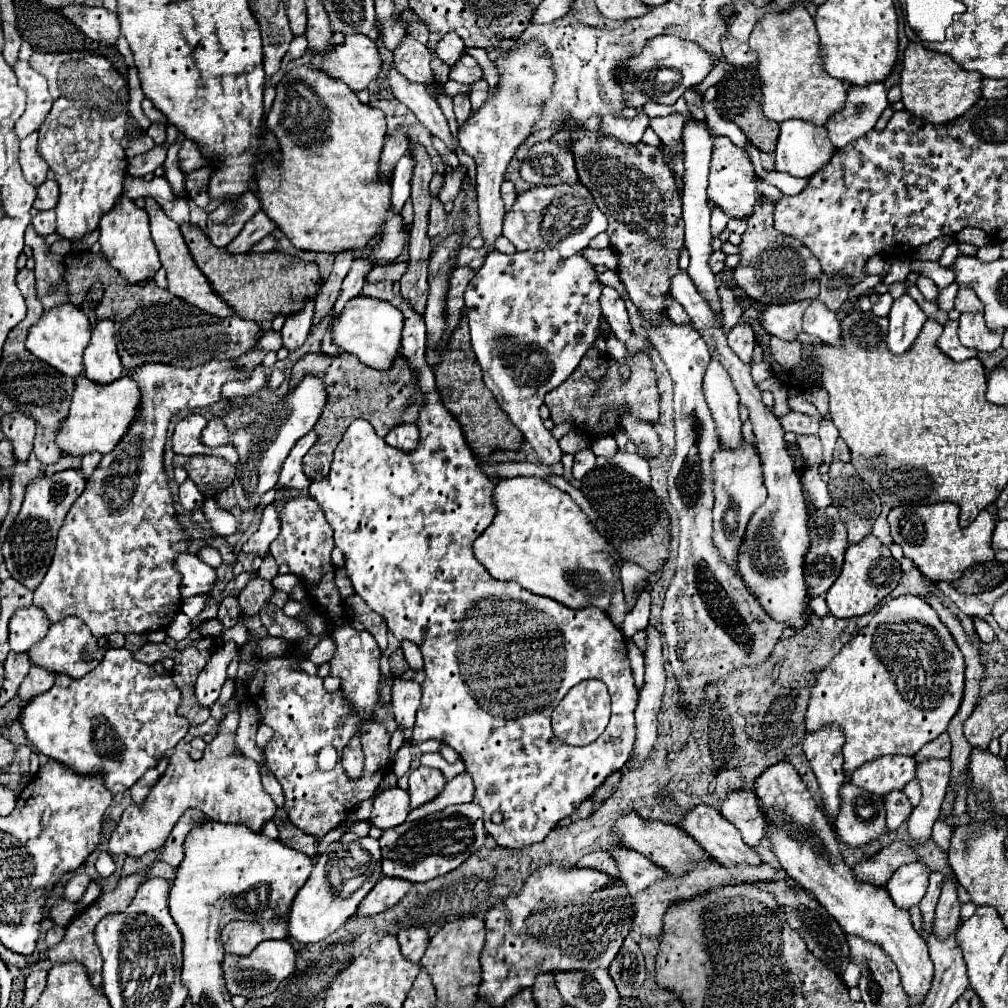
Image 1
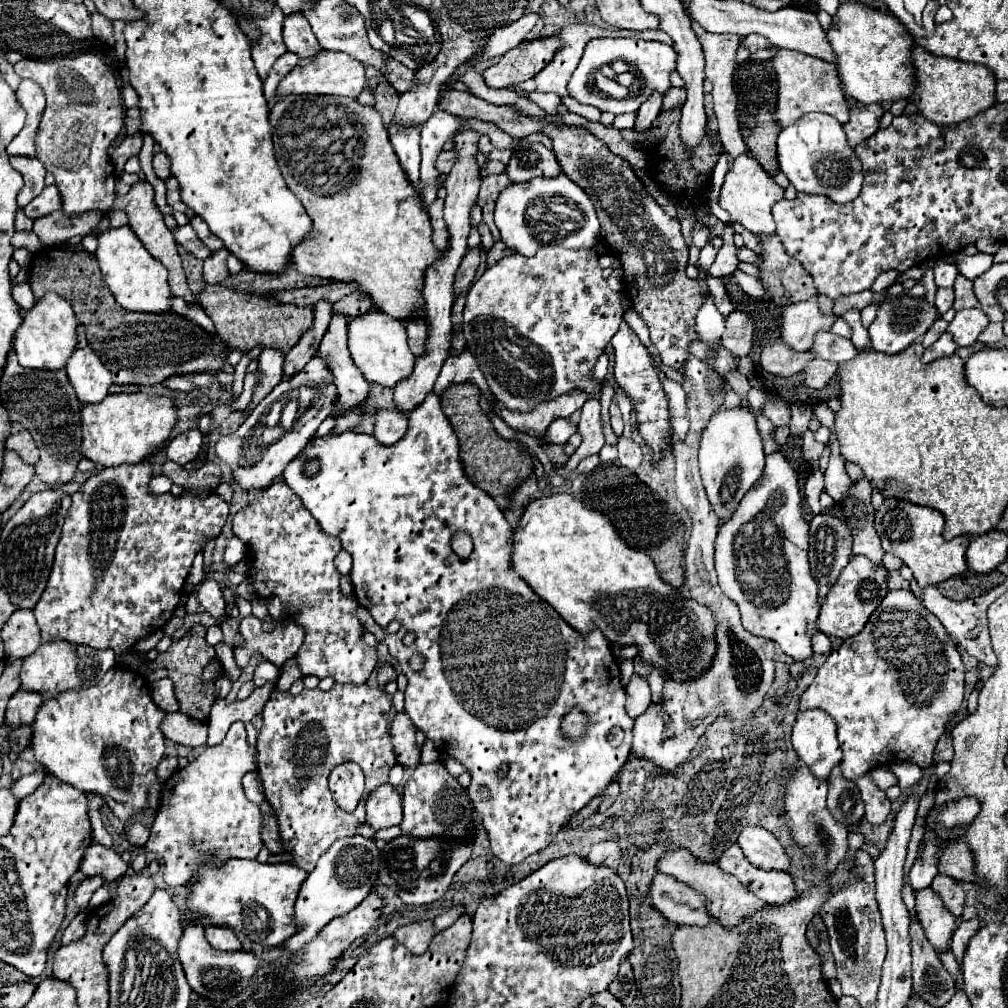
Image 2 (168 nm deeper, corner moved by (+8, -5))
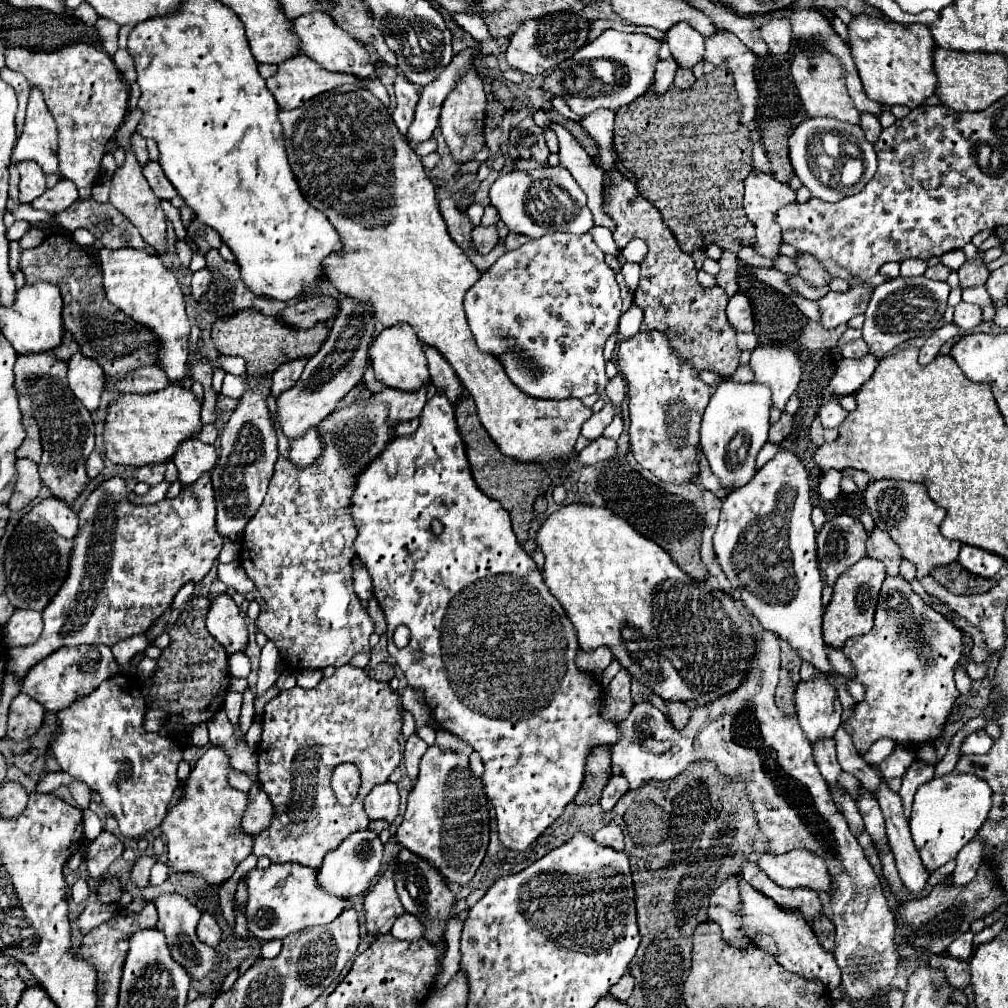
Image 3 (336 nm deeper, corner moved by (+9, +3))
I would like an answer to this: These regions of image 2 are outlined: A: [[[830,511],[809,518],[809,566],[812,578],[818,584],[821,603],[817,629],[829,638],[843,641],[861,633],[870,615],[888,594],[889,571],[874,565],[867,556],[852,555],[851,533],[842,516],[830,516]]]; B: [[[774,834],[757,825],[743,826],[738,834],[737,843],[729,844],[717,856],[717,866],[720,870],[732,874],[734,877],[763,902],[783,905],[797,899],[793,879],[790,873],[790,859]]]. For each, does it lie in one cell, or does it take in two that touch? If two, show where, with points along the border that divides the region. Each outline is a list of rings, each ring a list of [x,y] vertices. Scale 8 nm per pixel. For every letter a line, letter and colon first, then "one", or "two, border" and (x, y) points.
A: two, border (852, 555), (841, 569), (837, 580), (820, 602)
B: two, border (737, 843), (741, 852), (751, 864), (759, 868), (789, 872)

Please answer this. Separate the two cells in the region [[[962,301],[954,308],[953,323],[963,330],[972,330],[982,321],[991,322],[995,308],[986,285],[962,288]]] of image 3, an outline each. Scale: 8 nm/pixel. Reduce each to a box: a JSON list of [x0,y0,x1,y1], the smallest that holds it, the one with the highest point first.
[[962,285,995,322],[953,301,983,331]]

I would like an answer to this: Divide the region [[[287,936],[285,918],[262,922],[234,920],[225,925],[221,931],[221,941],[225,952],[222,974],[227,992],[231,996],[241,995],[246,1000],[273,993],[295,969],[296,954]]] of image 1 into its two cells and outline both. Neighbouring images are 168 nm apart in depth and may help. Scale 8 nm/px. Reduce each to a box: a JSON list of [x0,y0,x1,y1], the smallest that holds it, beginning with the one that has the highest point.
[[221,920,287,956],[222,939,296,1000]]

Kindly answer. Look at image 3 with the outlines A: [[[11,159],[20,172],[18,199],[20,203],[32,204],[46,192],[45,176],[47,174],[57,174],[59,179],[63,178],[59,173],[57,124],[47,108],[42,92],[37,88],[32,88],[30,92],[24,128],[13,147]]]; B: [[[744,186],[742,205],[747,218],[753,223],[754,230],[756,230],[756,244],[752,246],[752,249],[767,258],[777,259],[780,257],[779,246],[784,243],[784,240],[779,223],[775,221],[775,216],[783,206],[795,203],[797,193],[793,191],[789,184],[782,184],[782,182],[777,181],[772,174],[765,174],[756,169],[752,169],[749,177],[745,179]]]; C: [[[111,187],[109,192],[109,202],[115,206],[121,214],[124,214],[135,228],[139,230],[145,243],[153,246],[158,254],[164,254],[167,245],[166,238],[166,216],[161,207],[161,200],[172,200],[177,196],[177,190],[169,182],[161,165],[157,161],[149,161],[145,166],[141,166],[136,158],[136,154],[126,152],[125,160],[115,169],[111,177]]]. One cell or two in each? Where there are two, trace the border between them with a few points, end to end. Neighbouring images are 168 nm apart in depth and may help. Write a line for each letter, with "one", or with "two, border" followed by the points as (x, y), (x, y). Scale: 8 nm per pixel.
A: two, border (16, 163), (23, 160), (34, 161), (45, 175)
B: one
C: two, border (142, 166), (142, 174), (152, 192), (160, 200)

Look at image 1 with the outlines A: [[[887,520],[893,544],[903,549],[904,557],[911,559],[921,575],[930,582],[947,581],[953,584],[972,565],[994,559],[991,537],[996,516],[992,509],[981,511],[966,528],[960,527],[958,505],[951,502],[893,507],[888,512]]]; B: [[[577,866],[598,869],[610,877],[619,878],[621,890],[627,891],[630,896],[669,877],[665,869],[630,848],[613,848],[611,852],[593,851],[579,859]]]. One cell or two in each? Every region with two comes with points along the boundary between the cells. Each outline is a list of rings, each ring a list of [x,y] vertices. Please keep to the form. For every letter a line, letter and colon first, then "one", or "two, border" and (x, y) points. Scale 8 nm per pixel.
A: one
B: two, border (611, 852), (616, 865), (619, 877)

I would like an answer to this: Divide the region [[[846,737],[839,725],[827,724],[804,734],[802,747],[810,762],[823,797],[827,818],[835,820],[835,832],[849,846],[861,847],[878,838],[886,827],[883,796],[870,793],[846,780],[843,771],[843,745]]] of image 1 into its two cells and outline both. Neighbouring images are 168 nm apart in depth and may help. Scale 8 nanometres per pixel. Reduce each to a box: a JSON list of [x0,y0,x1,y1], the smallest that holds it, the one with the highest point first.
[[802,724,847,820],[835,780,887,847]]

